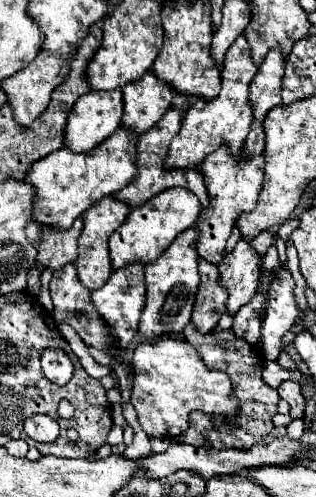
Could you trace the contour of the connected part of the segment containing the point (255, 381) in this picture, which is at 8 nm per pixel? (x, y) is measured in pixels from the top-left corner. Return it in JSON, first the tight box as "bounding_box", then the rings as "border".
{"bounding_box":[176,322,280,450],"border":[[[190,322],[182,334],[198,350],[198,354],[202,356],[204,364],[210,370],[222,370],[230,376],[234,394],[238,398],[238,410],[234,416],[194,412],[194,414],[190,414],[190,428],[176,440],[200,446],[202,438],[208,438],[212,448],[218,448],[218,450],[222,450],[222,448],[240,448],[242,450],[242,448],[250,448],[250,446],[258,444],[260,438],[264,438],[266,434],[270,434],[270,430],[274,430],[272,418],[278,414],[276,404],[280,400],[278,392],[272,386],[266,386],[266,382],[262,382],[264,360],[258,354],[258,350],[244,338],[238,338],[232,332],[232,328],[212,330],[208,334],[202,334],[200,330],[194,330],[194,324]]]}

